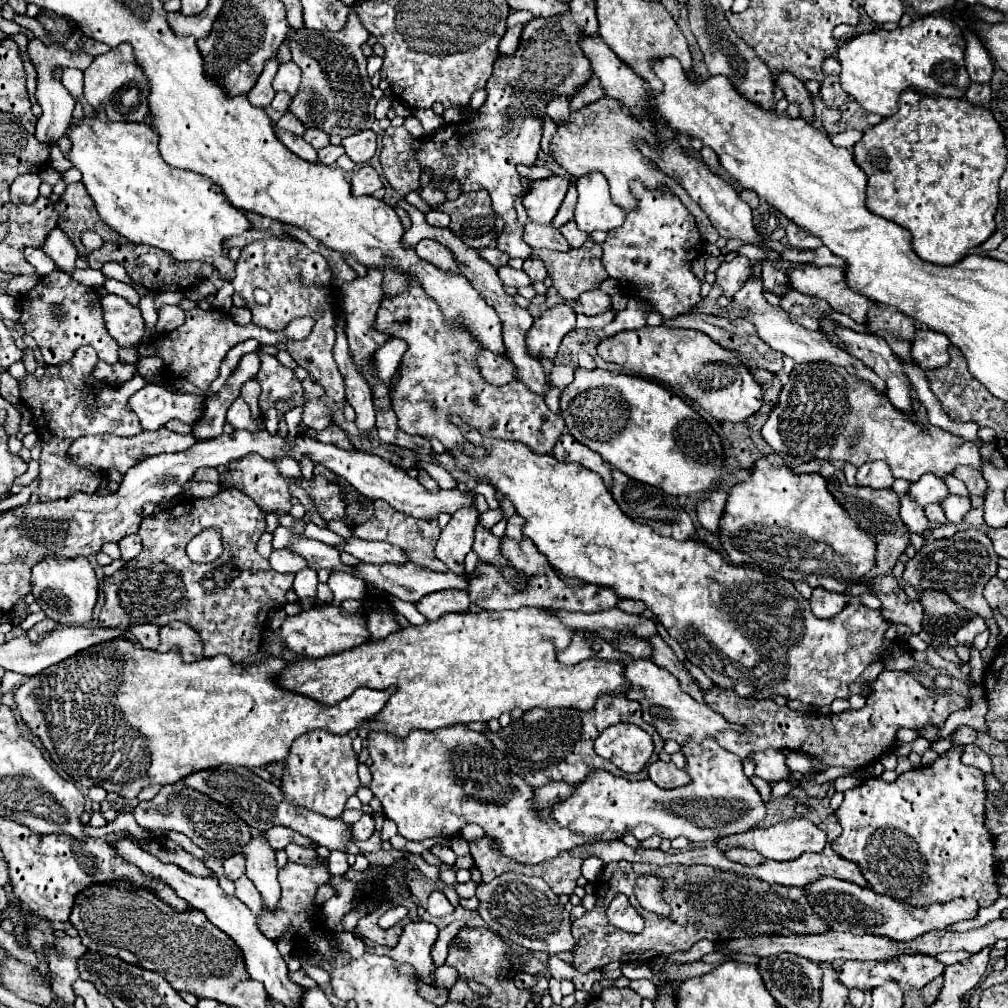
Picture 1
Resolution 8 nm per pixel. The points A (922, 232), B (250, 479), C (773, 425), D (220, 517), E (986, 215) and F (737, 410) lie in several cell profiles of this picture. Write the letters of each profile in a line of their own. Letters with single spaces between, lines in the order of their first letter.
A E
B
C
D
F

